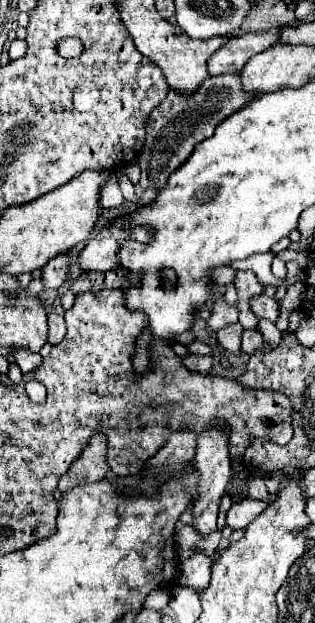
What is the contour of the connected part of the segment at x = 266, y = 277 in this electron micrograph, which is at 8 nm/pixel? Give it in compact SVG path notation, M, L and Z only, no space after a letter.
M261 253L261 255L255 255L255 257L247 257L245 261L233 261L229 267L233 267L233 269L237 269L237 271L247 271L247 269L251 269L257 277L259 277L259 281L263 283L263 285L272 285L279 286L283 283L283 280L278 280L273 277L273 273L271 273L271 261L273 261L273 253Z

